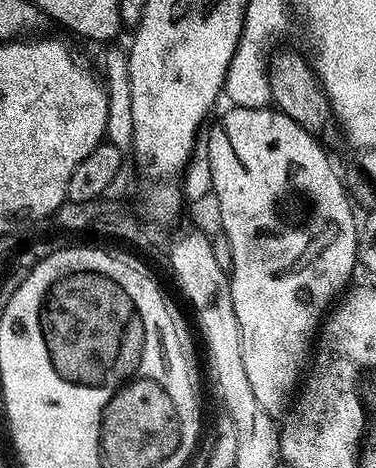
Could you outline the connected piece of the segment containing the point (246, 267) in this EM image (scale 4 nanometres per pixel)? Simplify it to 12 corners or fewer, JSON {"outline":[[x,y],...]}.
{"outline":[[275,107],[207,134],[254,399],[285,412],[357,272],[321,142]]}

